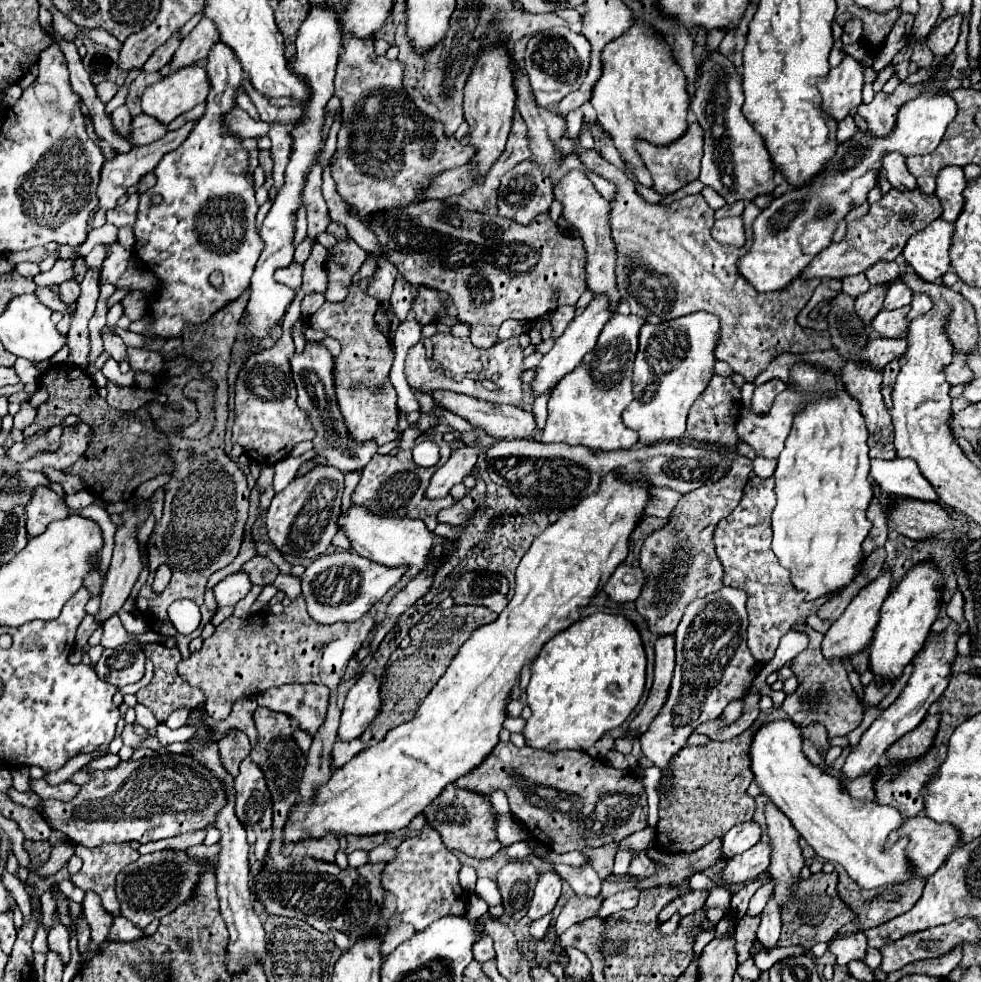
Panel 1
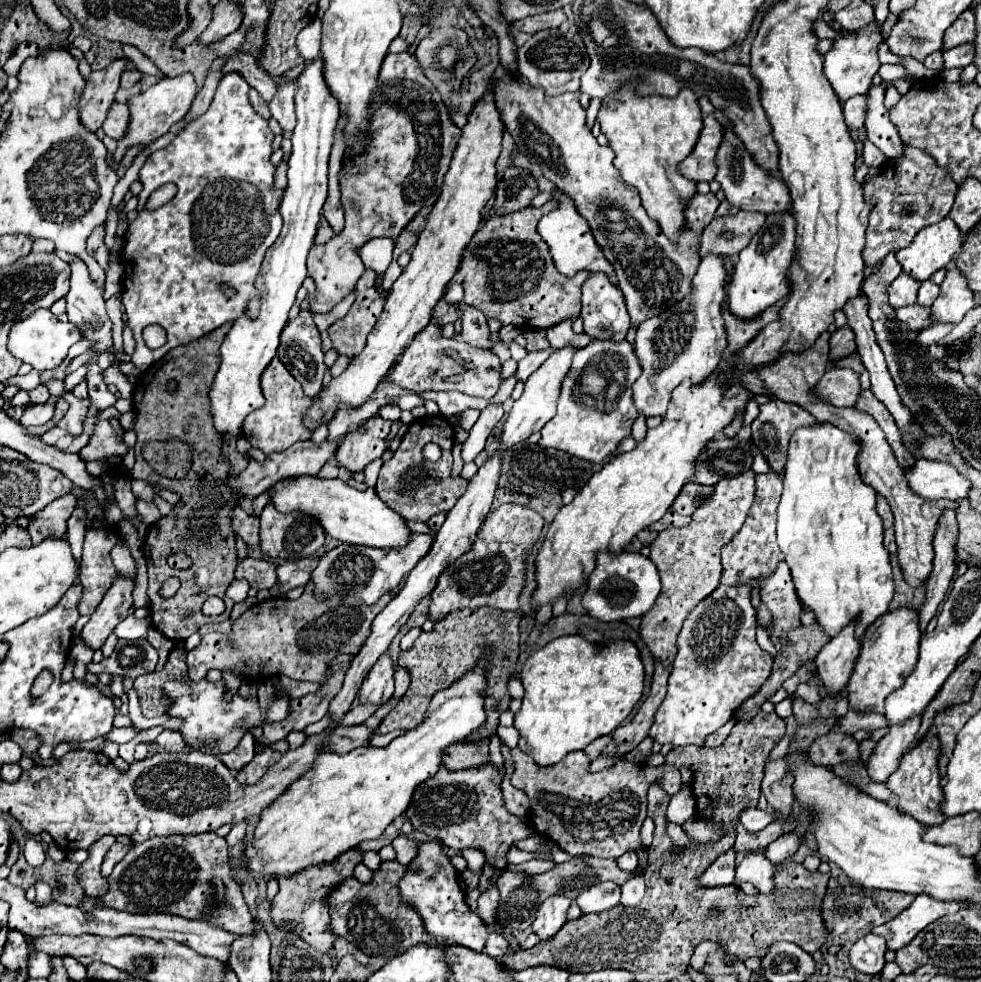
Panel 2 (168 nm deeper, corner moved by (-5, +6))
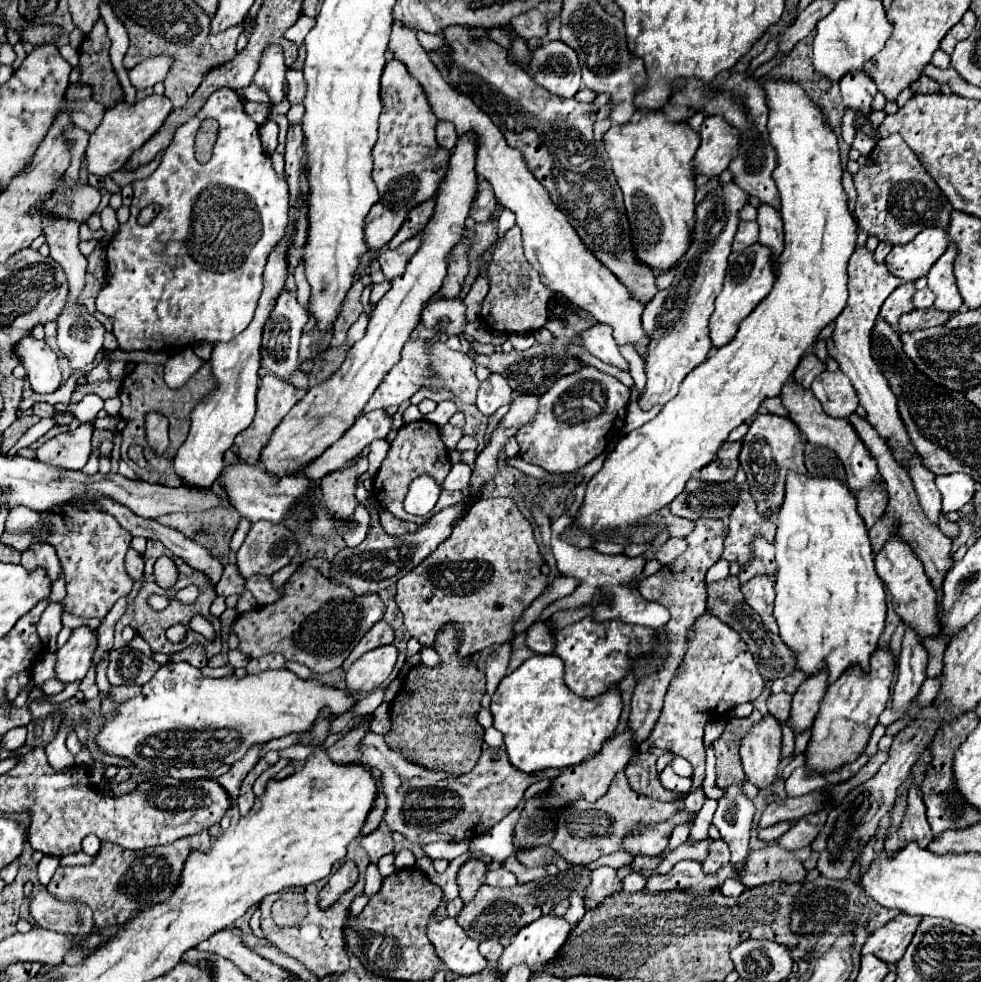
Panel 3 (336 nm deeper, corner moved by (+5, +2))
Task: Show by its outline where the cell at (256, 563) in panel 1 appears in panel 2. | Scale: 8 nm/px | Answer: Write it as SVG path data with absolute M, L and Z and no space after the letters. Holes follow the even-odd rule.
M243 558L237 564L235 580L247 580L251 588L267 590L277 582L275 564L269 560L255 560L255 558Z

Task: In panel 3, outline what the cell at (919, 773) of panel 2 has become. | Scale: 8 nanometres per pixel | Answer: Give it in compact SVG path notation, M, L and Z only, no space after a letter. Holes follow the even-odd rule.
M913 782L913 786L909 786L909 790L907 790L907 810L905 810L905 818L901 822L901 828L893 830L889 834L889 838L885 840L885 850L889 854L903 848L909 840L915 840L915 842L919 842L919 846L927 848L929 840L933 840L933 832L927 822L925 810L927 808L925 808L925 802L919 794L919 786Z

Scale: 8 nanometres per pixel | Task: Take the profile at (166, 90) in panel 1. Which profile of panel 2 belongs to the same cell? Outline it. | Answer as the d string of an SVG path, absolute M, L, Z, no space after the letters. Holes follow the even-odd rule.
M181 74L179 78L161 78L155 86L151 86L149 90L129 98L127 106L129 106L129 126L125 130L125 134L117 140L117 150L115 150L115 162L119 164L121 158L125 156L125 152L131 146L137 144L153 144L157 138L161 138L163 134L169 132L169 128L173 124L177 124L179 120L185 118L185 114L189 112L193 98L197 94L197 86L191 74Z

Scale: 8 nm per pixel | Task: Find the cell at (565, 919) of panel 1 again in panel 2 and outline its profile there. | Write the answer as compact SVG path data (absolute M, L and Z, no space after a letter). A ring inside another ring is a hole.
M603 882L603 884L591 886L589 890L581 892L577 898L577 904L583 914L601 912L601 910L607 910L607 908L613 908L615 904L619 904L619 894L621 894L619 884Z

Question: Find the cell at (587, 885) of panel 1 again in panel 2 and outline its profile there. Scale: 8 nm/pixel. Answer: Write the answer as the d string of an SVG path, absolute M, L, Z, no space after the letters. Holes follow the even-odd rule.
M529 860L529 862L521 862L521 864L509 864L507 870L517 870L517 872L527 872L531 876L541 874L545 870L551 870L555 866L555 862L545 862L545 860Z

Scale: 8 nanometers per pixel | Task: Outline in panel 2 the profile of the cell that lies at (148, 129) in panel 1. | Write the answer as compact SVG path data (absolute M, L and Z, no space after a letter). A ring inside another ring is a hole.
M113 102L113 106L109 108L107 112L107 118L103 122L103 132L111 138L121 138L123 136L123 130L127 130L127 122L129 122L129 110L127 110L127 104L119 104L119 102Z

